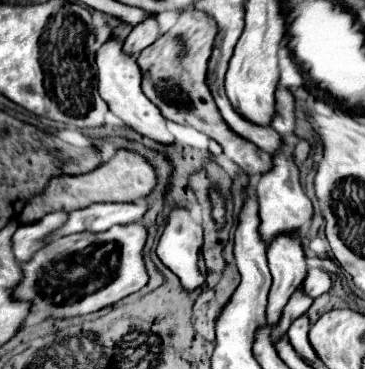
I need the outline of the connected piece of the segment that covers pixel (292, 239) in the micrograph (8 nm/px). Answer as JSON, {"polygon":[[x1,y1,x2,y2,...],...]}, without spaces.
{"polygon":[[278,234,278,238,268,244,268,266,274,278,268,296,268,326,272,326,280,320,290,294,294,294,306,278,308,268,300,234]]}

